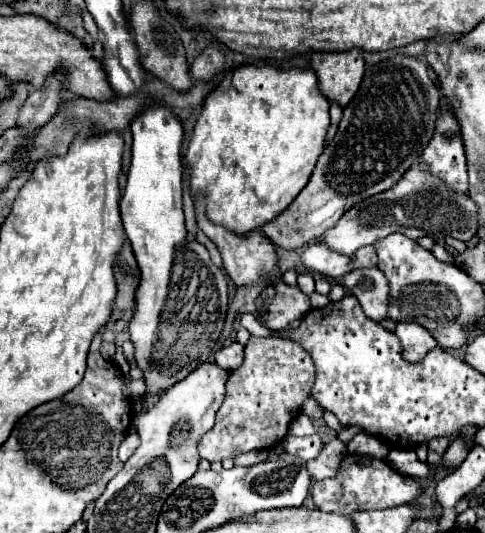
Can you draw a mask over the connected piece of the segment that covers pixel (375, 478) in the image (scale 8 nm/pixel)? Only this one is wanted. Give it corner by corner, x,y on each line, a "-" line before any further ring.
346,454
334,478
316,481
312,486
312,498
316,507
323,512
336,512
336,514
354,514
362,510
380,510
380,508
410,504
420,496
420,492
422,490
412,476
396,472
386,460
366,458
358,454

